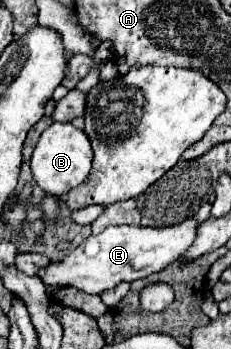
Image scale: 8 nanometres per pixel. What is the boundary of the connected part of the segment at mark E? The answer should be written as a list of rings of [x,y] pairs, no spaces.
[[[193,219],[183,221],[177,227],[131,227],[131,225],[111,225],[99,235],[89,235],[77,249],[61,259],[43,267],[37,277],[49,287],[75,287],[89,295],[101,295],[107,289],[117,287],[127,281],[133,283],[137,279],[145,279],[151,273],[163,271],[173,263],[195,239],[199,223]]]

